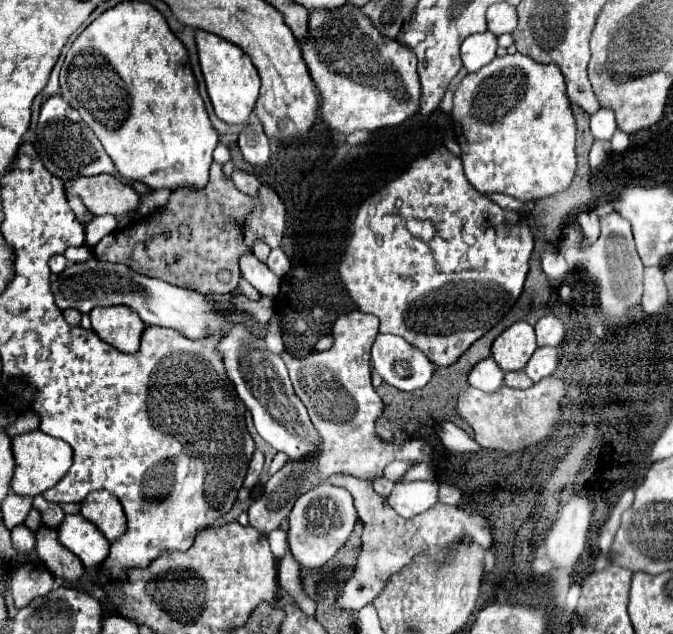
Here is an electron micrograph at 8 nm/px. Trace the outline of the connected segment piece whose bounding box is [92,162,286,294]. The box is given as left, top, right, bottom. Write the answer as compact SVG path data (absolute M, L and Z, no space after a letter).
M214 162L204 188L194 190L184 186L174 190L160 214L104 236L92 248L92 254L102 260L124 262L134 272L162 278L174 286L226 294L238 286L238 258L244 252L252 252L256 240L264 240L268 246L280 246L284 226L286 208L274 190L262 186L258 198L250 198L238 192L234 182L224 178L222 166Z

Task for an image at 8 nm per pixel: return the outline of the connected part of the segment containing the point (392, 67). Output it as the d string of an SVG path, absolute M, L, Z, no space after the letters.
M344 4L336 10L312 10L308 34L300 42L304 62L320 92L324 122L348 136L356 130L398 126L416 114L420 82L414 52L378 32L360 8Z

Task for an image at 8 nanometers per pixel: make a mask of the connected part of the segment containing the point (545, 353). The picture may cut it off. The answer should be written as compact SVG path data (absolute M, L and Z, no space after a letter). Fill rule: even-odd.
M544 346L532 354L524 370L534 382L538 382L544 376L550 376L556 370L556 366L558 366L558 350L552 346Z

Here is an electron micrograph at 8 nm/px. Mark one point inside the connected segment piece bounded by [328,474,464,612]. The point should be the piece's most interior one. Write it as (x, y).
(388, 542)

